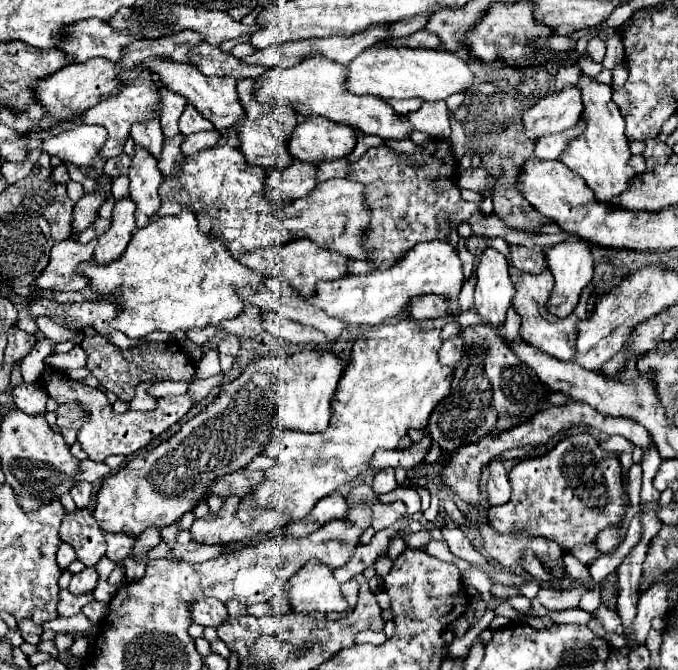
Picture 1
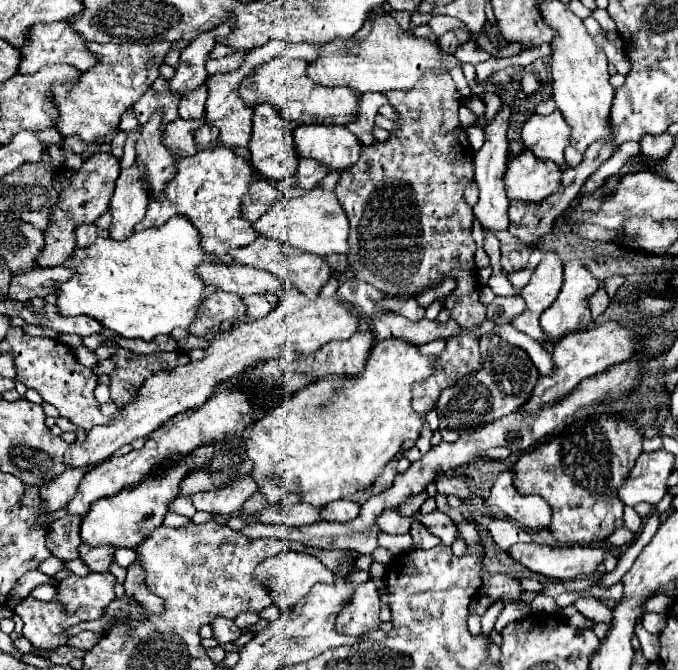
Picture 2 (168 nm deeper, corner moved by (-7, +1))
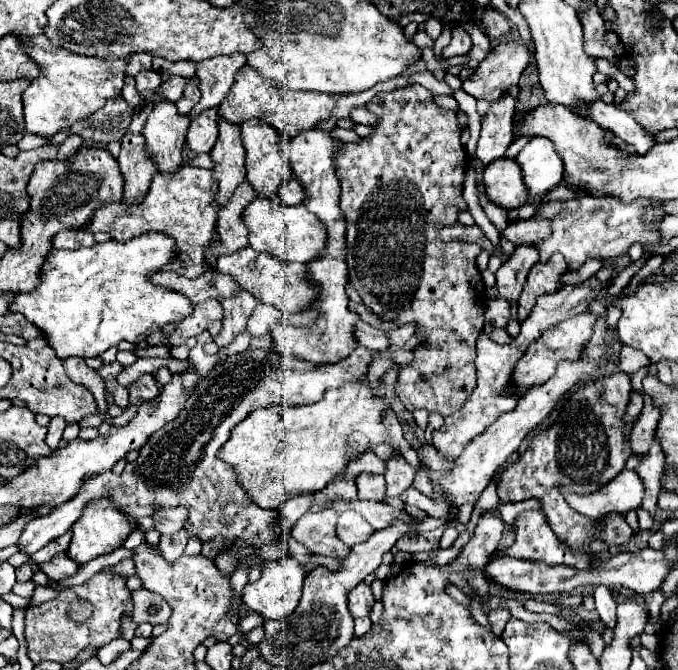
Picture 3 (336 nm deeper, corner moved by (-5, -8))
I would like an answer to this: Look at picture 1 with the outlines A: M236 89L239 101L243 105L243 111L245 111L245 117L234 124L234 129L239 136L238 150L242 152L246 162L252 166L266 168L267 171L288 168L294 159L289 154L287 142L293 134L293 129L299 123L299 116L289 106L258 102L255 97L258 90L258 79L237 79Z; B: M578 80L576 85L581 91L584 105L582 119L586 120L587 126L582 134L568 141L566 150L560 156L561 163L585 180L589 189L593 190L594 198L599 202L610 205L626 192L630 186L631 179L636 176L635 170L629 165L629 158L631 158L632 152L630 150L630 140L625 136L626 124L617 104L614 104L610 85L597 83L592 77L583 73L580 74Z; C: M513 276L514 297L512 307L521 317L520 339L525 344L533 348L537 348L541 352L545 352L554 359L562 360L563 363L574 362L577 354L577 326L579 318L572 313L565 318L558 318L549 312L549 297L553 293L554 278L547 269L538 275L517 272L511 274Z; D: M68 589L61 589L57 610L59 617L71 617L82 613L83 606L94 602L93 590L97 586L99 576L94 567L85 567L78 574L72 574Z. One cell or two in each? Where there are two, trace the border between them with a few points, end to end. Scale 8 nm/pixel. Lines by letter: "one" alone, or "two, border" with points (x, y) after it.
A: one
B: one
C: one
D: two, border (68, 588), (74, 594), (92, 591)

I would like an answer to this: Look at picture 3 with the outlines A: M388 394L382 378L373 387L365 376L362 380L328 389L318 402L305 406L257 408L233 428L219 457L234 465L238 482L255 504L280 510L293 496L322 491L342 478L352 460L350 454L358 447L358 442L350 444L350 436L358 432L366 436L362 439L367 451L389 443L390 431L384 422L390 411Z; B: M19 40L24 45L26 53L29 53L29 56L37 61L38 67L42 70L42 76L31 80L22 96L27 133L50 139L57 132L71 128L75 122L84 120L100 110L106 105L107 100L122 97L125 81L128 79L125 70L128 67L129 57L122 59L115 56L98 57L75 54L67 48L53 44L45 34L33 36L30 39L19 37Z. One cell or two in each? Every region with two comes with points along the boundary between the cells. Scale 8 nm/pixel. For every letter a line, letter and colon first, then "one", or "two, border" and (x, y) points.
A: one
B: one

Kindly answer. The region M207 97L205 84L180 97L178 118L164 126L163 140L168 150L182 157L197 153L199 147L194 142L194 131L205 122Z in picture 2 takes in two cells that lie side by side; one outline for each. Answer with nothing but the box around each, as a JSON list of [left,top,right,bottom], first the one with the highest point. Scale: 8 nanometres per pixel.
[[178,84,208,119],[164,116,205,157]]

